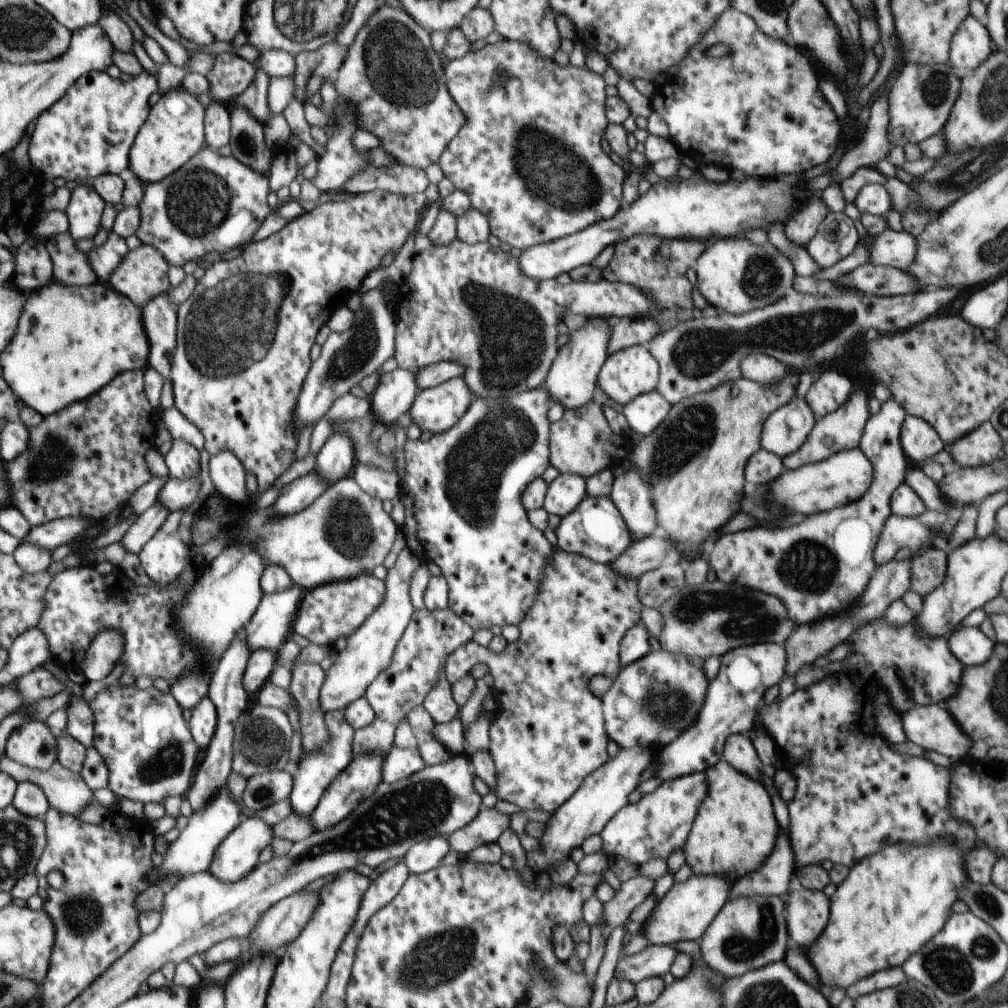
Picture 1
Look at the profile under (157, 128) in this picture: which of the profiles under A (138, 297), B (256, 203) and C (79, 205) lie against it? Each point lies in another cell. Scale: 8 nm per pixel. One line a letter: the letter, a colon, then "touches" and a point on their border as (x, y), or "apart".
A: apart
B: touches (175, 169)
C: apart

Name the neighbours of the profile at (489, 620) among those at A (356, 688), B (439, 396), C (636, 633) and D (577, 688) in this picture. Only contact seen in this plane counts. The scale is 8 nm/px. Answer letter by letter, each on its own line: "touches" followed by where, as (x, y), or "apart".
A: touches (415, 551)
B: touches (458, 419)
C: apart
D: touches (538, 586)

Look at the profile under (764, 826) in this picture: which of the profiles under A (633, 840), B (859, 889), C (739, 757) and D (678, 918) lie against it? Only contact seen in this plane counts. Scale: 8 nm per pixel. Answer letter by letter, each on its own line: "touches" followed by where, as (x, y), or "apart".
A: touches (697, 809)
B: apart
C: touches (741, 772)
D: touches (714, 874)

